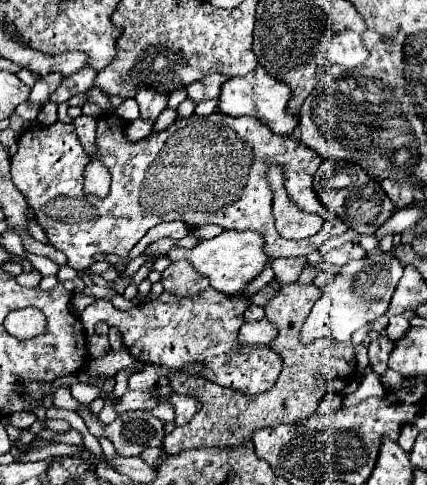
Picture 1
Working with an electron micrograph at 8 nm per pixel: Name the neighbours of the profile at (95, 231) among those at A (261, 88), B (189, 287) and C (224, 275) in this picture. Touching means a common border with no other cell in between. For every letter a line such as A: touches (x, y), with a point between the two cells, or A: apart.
A: touches (258, 120)
B: apart
C: touches (255, 233)

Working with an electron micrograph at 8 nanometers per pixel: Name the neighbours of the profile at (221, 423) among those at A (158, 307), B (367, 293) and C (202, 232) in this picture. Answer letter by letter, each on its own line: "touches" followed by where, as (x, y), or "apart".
A: touches (245, 392)
B: touches (320, 337)
C: apart

